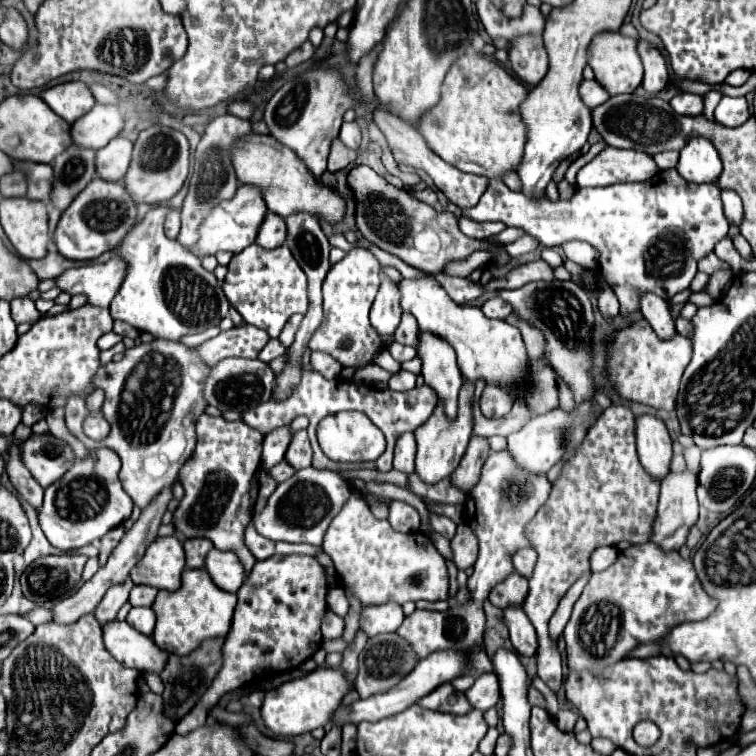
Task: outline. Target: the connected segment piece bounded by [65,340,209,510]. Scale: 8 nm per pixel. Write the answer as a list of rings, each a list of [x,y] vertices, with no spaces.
[[[153,340],[151,344],[139,344],[125,350],[121,362],[109,362],[95,374],[95,388],[105,390],[101,412],[111,424],[111,432],[105,440],[95,442],[83,434],[81,424],[87,416],[87,408],[81,398],[71,396],[65,406],[67,428],[87,450],[107,446],[119,454],[123,464],[119,480],[133,504],[141,510],[147,508],[163,488],[169,488],[177,480],[179,468],[195,448],[195,422],[207,406],[201,394],[207,374],[209,366],[195,356],[193,348],[171,340]]]

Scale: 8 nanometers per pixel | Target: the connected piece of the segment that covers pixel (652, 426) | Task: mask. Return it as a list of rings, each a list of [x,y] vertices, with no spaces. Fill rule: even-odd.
[[[641,414],[635,420],[635,438],[637,438],[637,452],[643,468],[663,480],[669,474],[671,462],[671,436],[663,420],[653,414]]]

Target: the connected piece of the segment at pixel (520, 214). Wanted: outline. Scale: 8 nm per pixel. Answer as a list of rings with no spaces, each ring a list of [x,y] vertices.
[[[663,170],[655,178],[637,184],[613,184],[611,188],[579,188],[575,196],[567,202],[529,200],[521,192],[509,190],[503,180],[491,178],[485,194],[475,208],[465,208],[463,218],[477,222],[503,222],[505,226],[515,226],[533,236],[541,246],[559,246],[567,240],[585,240],[599,252],[599,268],[603,280],[611,286],[621,304],[621,314],[641,312],[641,294],[653,292],[665,300],[673,298],[677,292],[689,288],[697,274],[697,260],[703,258],[713,246],[727,236],[729,222],[723,214],[721,194],[717,184],[695,184],[687,182],[677,174],[677,170]]]

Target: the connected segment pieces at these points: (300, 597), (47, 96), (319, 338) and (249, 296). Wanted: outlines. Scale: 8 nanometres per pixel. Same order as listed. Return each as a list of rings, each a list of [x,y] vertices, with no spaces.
[[[295,554],[293,556],[271,556],[263,562],[257,562],[253,566],[253,570],[249,572],[247,580],[243,582],[243,586],[237,590],[239,602],[235,608],[231,630],[223,644],[223,666],[217,672],[215,680],[211,682],[209,690],[201,696],[199,704],[183,720],[179,720],[175,734],[185,736],[185,734],[205,726],[209,710],[213,706],[217,706],[217,702],[227,692],[233,692],[247,682],[261,680],[261,678],[277,674],[277,672],[287,672],[291,668],[301,666],[303,662],[307,662],[321,648],[321,642],[323,642],[319,626],[321,626],[321,618],[327,610],[325,594],[327,594],[327,580],[323,576],[323,566],[313,556],[295,556]]]
[[[65,82],[51,86],[41,92],[41,98],[55,114],[59,114],[69,124],[87,114],[95,104],[91,90],[83,82]]]
[[[353,248],[337,262],[323,282],[323,324],[309,340],[311,350],[321,350],[339,360],[343,366],[367,366],[377,350],[383,348],[377,332],[369,324],[369,308],[379,292],[379,260],[365,248]]]
[[[251,244],[243,252],[235,254],[229,262],[223,292],[229,304],[243,316],[247,324],[263,328],[271,338],[279,338],[285,322],[293,314],[307,314],[309,308],[307,276],[303,276],[303,270],[287,246],[265,250]]]

